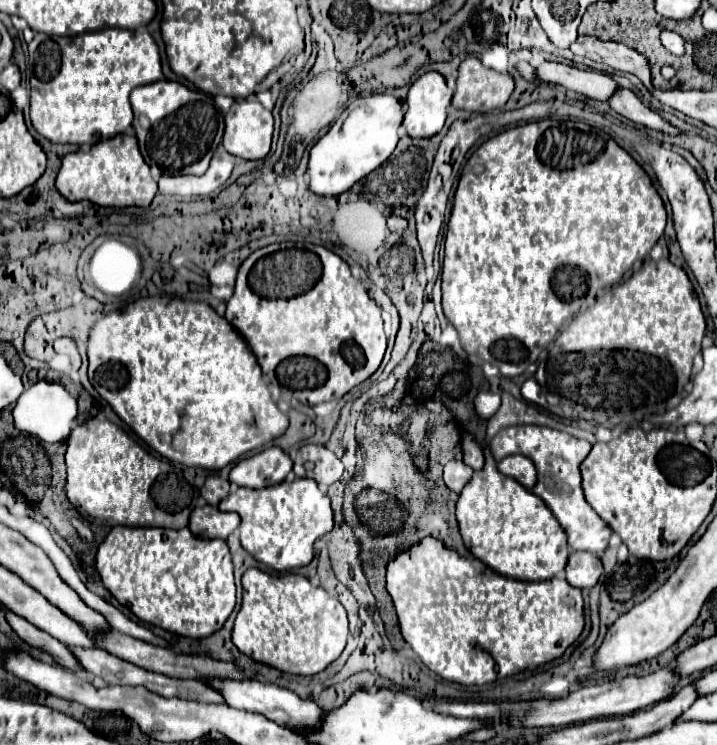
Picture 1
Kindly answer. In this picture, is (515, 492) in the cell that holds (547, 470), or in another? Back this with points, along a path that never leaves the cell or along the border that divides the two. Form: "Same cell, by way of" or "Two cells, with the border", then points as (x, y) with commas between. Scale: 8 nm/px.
Two cells, with the border (531, 490), (544, 501), (544, 504), (548, 506), (556, 520), (560, 523), (562, 530), (564, 530), (567, 536), (567, 545), (570, 552)

